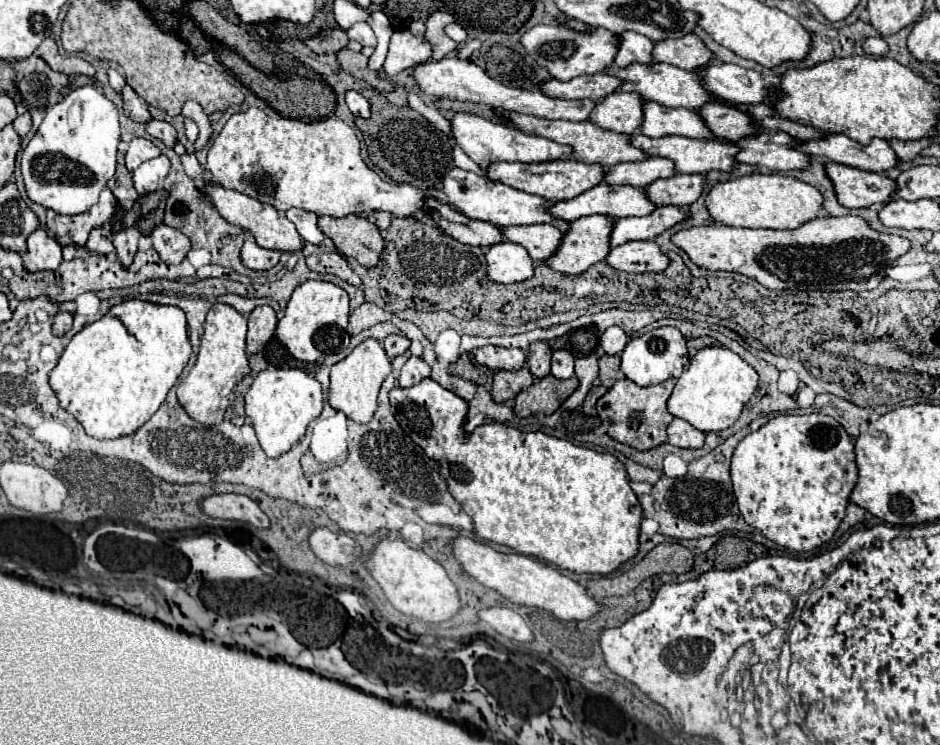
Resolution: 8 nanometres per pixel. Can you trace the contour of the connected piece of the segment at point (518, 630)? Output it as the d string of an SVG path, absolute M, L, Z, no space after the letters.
M492 606L492 608L482 608L478 612L478 618L492 626L496 632L500 632L502 636L516 640L516 642L528 642L532 640L532 632L528 628L528 624L520 618L518 612L506 608L506 606Z

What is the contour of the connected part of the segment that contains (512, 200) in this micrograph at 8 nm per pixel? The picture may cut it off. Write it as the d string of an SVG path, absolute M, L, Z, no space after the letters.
M454 168L444 176L442 192L448 196L450 204L458 206L458 210L464 216L474 218L474 220L492 222L492 224L496 224L500 228L524 226L524 224L552 224L552 226L560 228L562 232L568 232L570 222L556 220L556 216L552 216L552 212L548 212L548 208L552 208L552 202L548 202L548 200L544 200L542 196L536 196L536 194L514 190L512 186L506 186L502 182L488 180L486 176L466 172L462 168Z

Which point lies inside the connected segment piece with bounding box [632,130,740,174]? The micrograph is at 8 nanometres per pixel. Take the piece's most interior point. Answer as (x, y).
(690, 156)

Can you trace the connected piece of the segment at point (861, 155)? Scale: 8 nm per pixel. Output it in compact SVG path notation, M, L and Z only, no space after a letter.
M828 134L822 140L804 142L800 150L810 156L824 156L828 158L828 162L868 172L886 172L898 166L896 152L892 152L892 146L880 138L874 138L868 146L862 146L844 134Z

